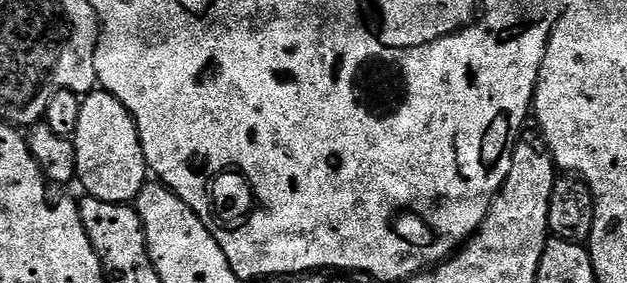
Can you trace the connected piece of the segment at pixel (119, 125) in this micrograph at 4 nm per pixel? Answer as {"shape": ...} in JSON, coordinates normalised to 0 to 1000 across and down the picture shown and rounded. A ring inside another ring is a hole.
{"shape":[[[156,311],[131,346],[128,438],[115,491],[121,537],[121,629],[145,700],[212,717],[236,640],[233,555],[214,417],[191,353]]]}

